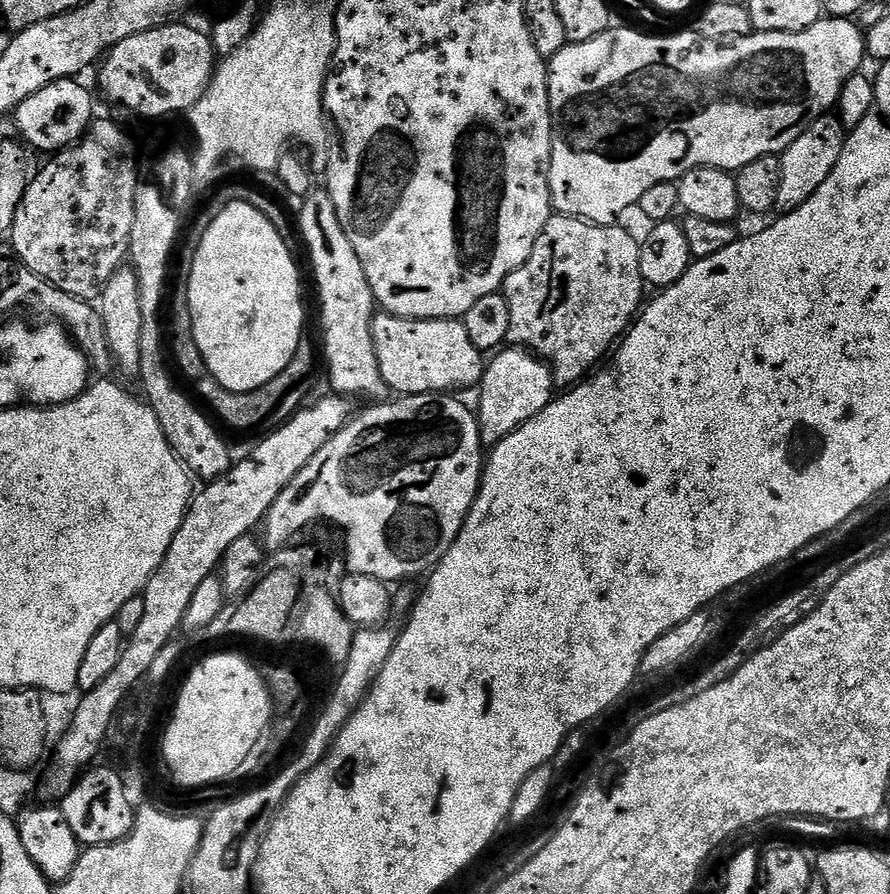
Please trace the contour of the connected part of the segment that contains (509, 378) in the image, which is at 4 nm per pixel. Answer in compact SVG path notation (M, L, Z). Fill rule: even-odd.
M508 346L497 351L491 359L487 361L484 376L478 385L480 440L485 446L494 446L514 434L514 430L530 422L530 418L542 414L542 410L546 410L554 398L552 369L539 356L522 348Z

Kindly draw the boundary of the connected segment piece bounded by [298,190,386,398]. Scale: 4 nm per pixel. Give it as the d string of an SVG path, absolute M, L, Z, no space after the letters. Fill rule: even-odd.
M316 190L311 194L303 197L300 208L300 220L298 216L298 232L308 243L308 252L312 255L312 272L316 275L316 288L320 291L320 308L324 311L324 356L328 359L328 376L332 379L332 384L337 393L345 398L353 398L352 396L376 396L372 398L380 398L383 392L386 392L386 385L382 378L382 370L378 366L378 354L374 350L374 338L372 337L372 321L374 313L377 311L378 305L374 297L372 297L372 287L366 278L366 274L362 270L362 262L358 262L358 254L354 254L354 246L350 246L350 238L346 238L346 230L342 230L342 222L338 222L338 214L334 210L334 202L328 197L327 191Z

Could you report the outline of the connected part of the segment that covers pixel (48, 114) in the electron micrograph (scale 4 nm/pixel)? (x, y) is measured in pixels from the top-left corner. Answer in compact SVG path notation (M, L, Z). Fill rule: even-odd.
M79 79L55 80L50 86L30 94L16 107L14 119L16 128L21 132L25 145L37 148L40 152L55 154L84 139L84 133L93 123L92 96L80 85Z

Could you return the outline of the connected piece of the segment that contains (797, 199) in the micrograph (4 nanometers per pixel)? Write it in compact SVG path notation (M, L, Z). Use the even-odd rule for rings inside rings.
M829 114L815 120L780 156L780 185L775 211L783 214L798 210L830 178L834 166L844 149L846 129L835 115Z

